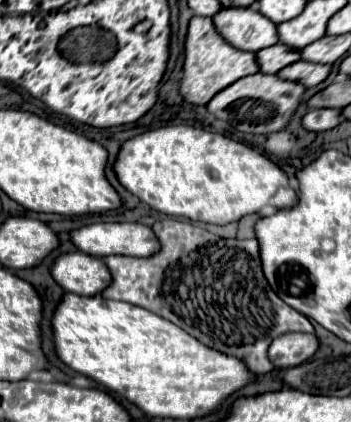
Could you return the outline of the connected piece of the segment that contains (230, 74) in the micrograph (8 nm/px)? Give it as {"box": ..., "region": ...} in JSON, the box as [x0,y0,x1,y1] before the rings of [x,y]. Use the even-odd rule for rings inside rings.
{"box":[179,17,259,105],"region":[[[193,17],[189,21],[187,37],[185,37],[185,61],[183,61],[183,79],[179,85],[179,93],[187,103],[205,105],[211,95],[221,91],[223,87],[235,83],[235,79],[257,73],[259,67],[255,63],[255,53],[239,51],[225,43],[225,39],[215,31],[213,21],[209,17]]]}

